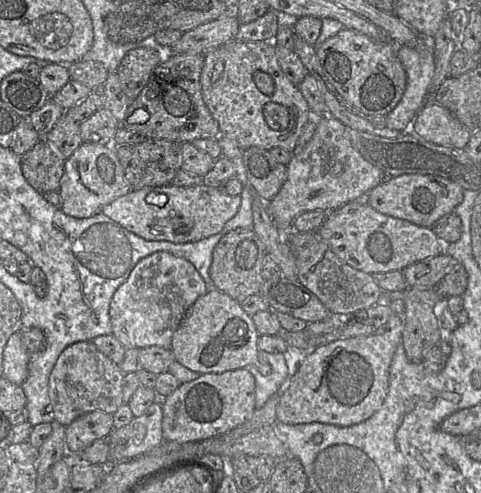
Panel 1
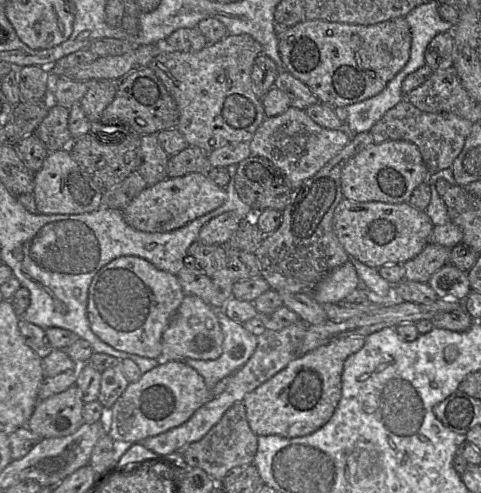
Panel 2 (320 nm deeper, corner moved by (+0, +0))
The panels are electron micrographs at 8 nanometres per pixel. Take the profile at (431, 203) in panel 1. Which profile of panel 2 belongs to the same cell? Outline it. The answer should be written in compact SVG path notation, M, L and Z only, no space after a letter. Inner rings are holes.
M388 140L368 145L342 167L340 182L344 198L357 202L408 202L413 190L427 180L429 172L419 148L408 141Z

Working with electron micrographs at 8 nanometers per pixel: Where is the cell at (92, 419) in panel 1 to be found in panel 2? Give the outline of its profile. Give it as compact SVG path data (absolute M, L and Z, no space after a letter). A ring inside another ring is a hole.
M73 385L47 399L37 401L27 427L43 438L74 433L85 422L81 390Z

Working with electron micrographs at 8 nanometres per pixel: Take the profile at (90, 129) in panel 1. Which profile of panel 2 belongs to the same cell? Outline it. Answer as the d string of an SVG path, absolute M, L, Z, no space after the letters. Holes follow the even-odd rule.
M56 105L49 108L47 116L35 130L35 134L49 152L67 148L73 138L68 127L69 108Z

